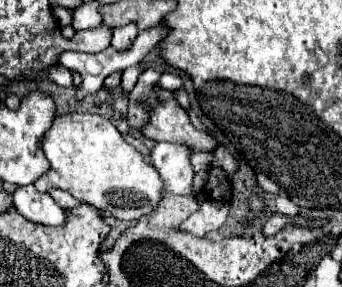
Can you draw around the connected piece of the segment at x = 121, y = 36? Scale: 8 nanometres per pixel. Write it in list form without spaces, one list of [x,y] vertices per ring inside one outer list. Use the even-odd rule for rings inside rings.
[[[134,24],[122,26],[122,28],[114,28],[112,30],[112,48],[114,50],[126,50],[136,40],[136,36],[138,36],[138,28]]]

